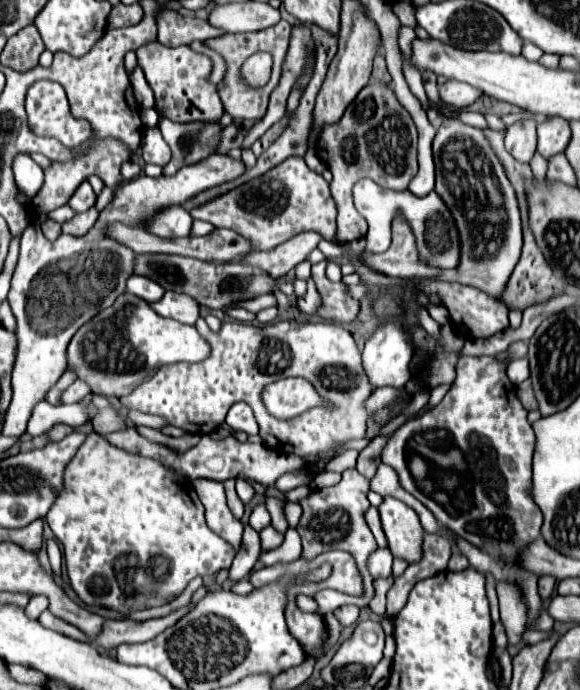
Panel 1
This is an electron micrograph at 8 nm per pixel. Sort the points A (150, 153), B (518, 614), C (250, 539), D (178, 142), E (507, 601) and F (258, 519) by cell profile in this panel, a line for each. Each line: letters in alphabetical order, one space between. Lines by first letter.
A
B E
C
D
F

